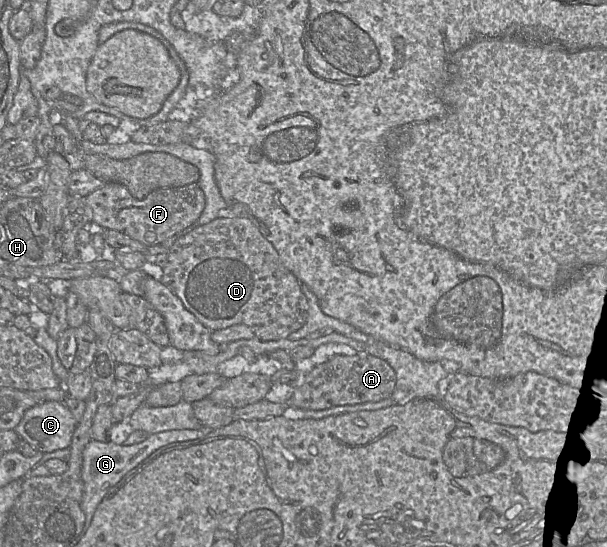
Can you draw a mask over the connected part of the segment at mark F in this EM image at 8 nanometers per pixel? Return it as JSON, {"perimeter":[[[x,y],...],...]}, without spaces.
{"perimeter":[[[105,183],[85,197],[92,211],[92,222],[104,229],[117,230],[146,247],[166,239],[192,225],[205,208],[205,195],[197,183],[178,188],[159,188],[144,199],[134,198],[120,183]]]}

